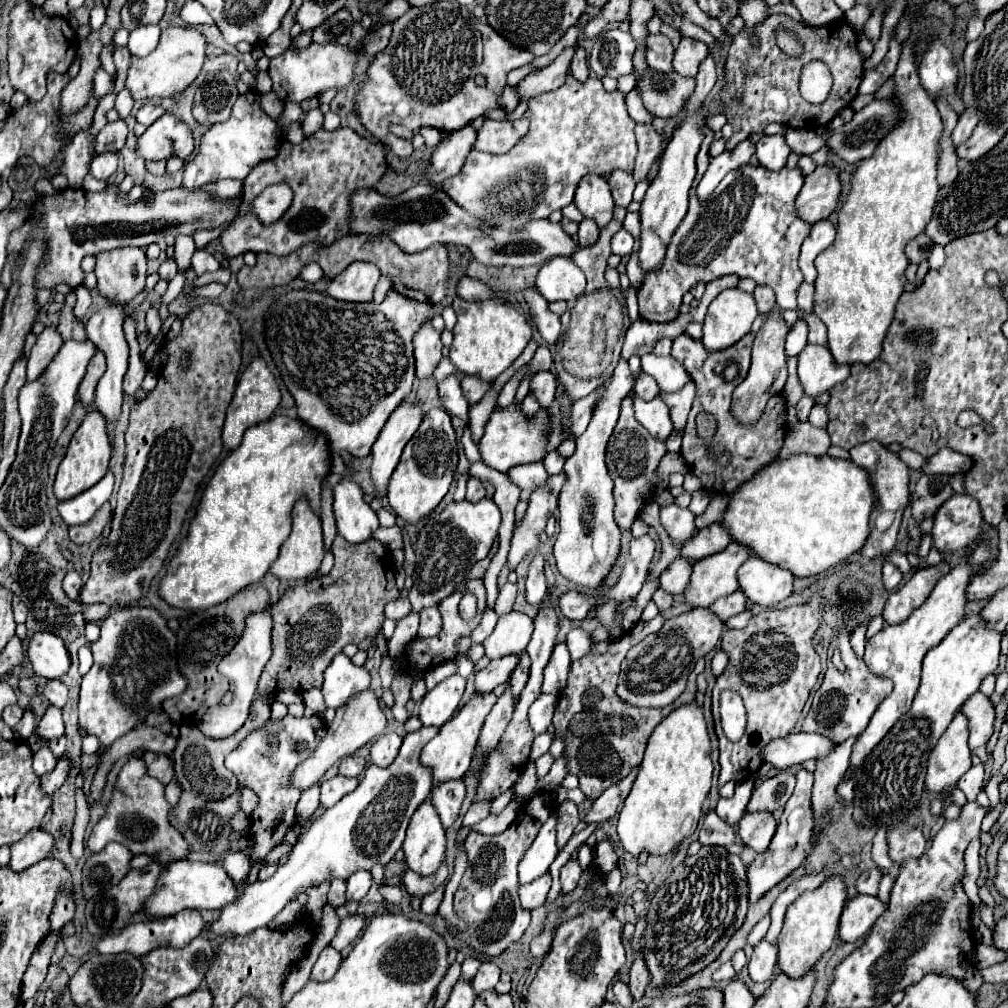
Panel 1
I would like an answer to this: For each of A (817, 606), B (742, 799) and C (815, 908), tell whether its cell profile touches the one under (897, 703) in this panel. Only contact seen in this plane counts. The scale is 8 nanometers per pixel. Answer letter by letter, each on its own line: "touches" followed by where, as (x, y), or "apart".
A: apart
B: apart
C: apart

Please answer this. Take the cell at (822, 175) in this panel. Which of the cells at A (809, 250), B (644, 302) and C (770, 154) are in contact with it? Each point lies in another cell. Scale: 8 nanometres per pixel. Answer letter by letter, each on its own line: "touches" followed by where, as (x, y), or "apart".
A: touches (819, 220)
B: touches (795, 204)
C: apart

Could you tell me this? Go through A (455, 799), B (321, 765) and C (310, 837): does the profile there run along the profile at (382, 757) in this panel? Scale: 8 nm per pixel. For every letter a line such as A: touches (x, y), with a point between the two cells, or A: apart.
A: apart
B: touches (378, 736)
C: touches (392, 761)

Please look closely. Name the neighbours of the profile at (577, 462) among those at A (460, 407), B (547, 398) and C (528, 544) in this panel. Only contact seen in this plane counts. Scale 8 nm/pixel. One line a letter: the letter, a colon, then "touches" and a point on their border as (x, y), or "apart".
A: apart
B: apart
C: touches (560, 491)

